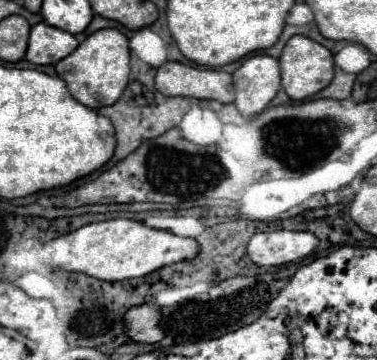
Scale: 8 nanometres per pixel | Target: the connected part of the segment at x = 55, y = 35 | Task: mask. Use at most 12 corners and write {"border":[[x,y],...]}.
{"border":[[38,22],[26,60],[56,64],[76,48],[74,34]]}

